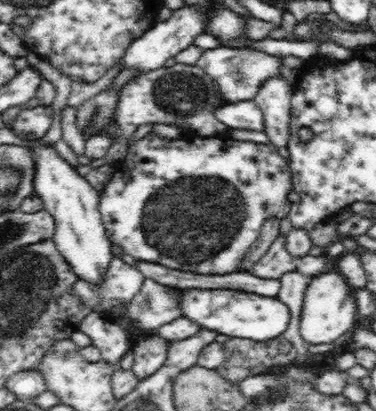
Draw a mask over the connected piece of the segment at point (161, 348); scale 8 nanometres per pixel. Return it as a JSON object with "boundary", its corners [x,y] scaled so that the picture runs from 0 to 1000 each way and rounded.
{"boundary":[[[407,808],[348,842],[348,854],[356,861],[348,900],[370,927],[404,915],[436,886],[447,839],[449,830]]]}

